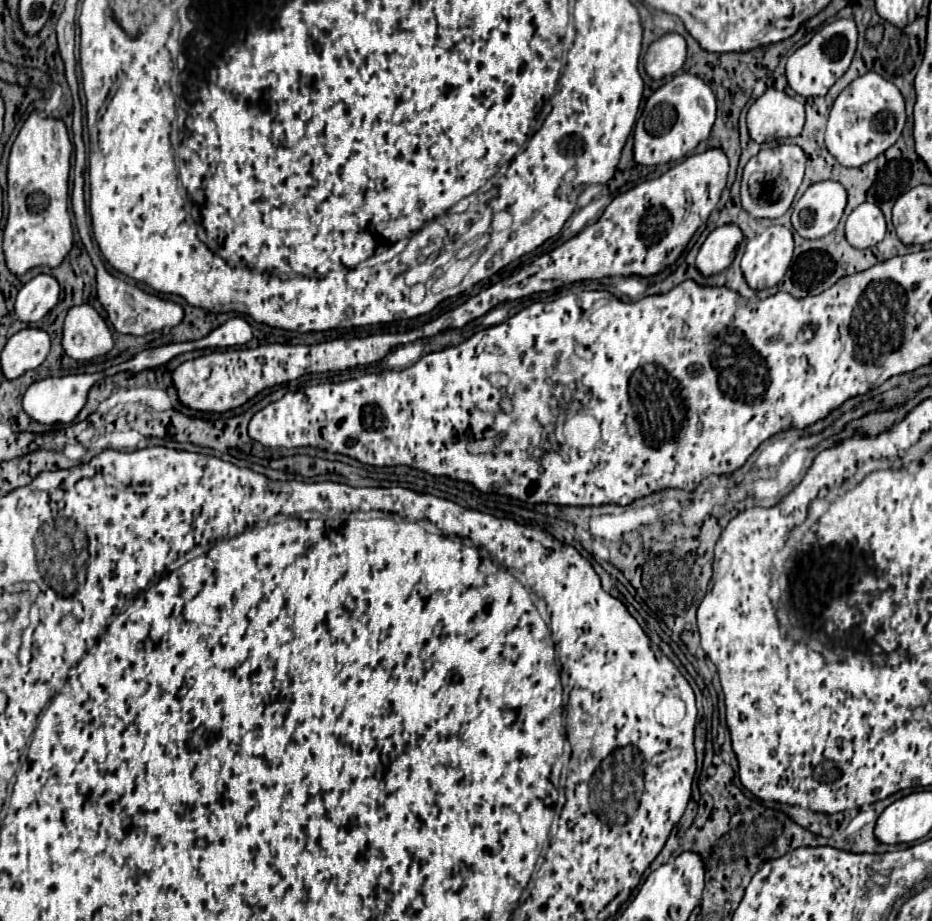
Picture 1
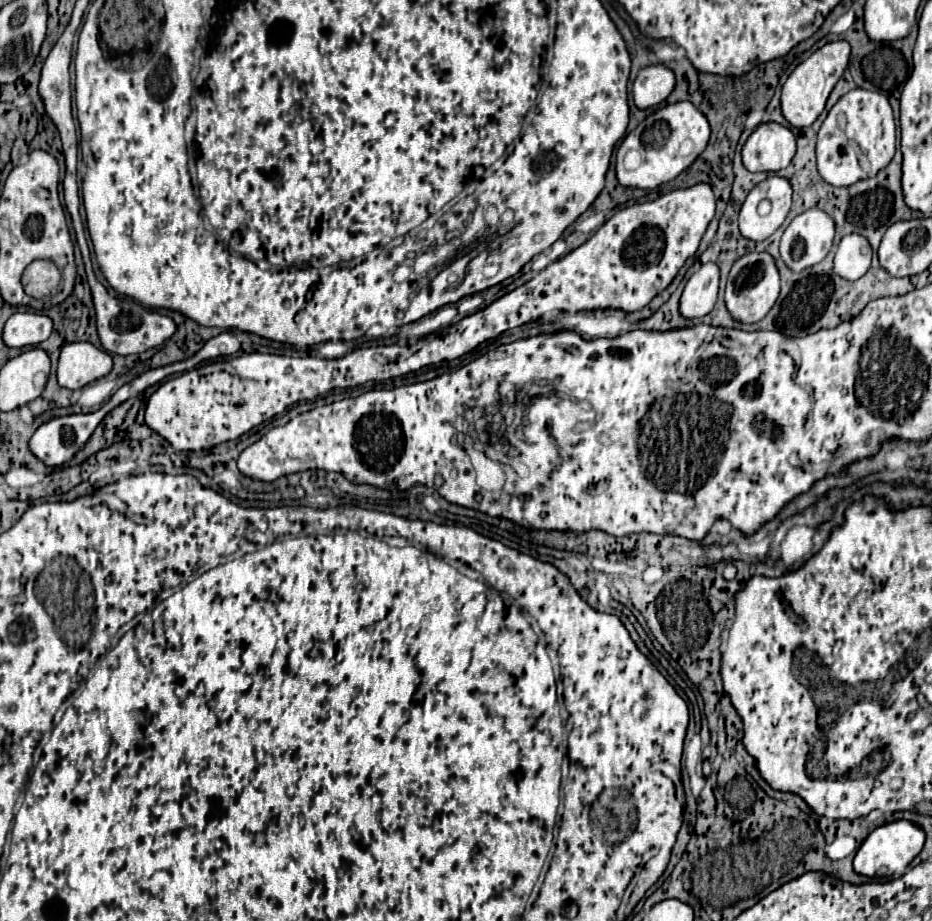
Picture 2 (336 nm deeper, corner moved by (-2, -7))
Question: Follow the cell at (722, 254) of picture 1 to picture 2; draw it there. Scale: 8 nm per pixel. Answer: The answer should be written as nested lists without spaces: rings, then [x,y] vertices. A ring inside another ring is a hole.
[[[707,262],[685,284],[679,302],[679,314],[689,320],[707,316],[717,302],[717,290],[719,290],[719,268],[717,264]]]

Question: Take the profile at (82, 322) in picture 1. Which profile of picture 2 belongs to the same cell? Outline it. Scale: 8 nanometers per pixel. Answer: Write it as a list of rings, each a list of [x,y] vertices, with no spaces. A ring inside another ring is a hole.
[[[73,342],[61,350],[57,382],[67,390],[79,390],[111,372],[113,360],[105,350],[89,342]]]

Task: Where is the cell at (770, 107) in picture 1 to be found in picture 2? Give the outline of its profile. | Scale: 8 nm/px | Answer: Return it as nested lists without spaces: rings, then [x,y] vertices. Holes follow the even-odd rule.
[[[775,122],[761,124],[743,146],[743,166],[749,172],[779,172],[789,166],[793,156],[793,132]]]

